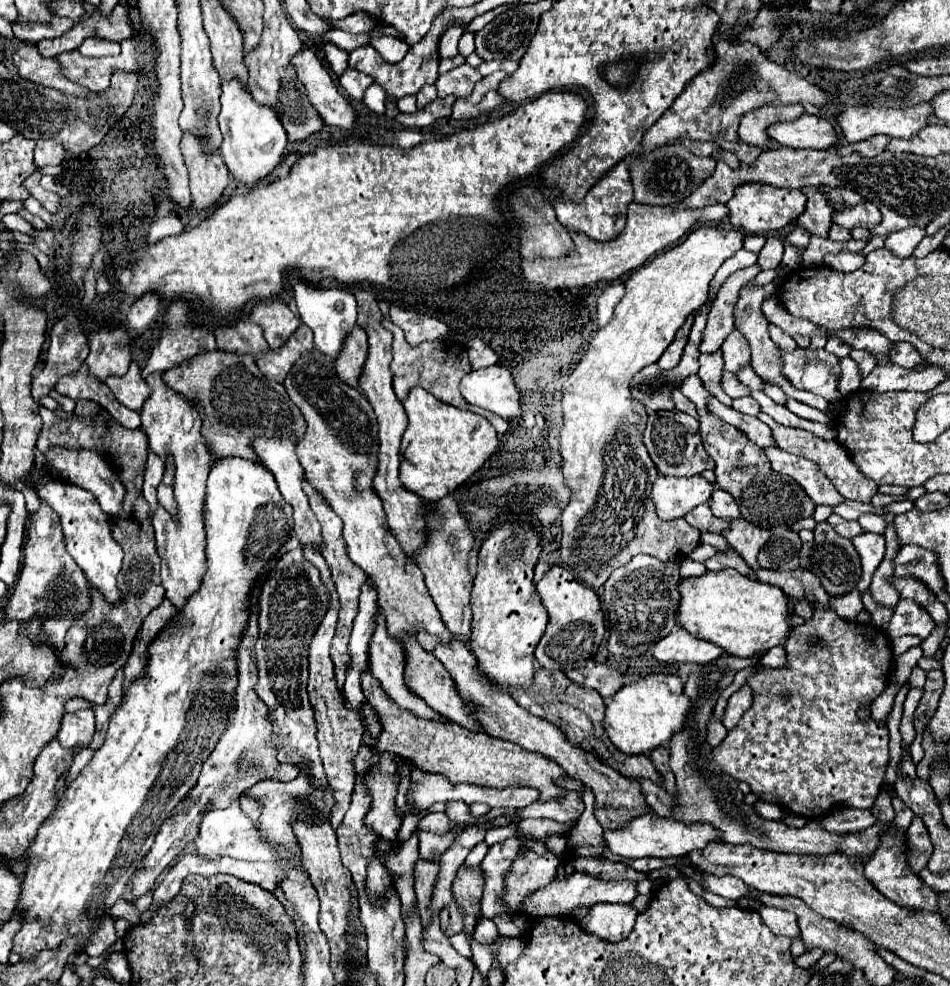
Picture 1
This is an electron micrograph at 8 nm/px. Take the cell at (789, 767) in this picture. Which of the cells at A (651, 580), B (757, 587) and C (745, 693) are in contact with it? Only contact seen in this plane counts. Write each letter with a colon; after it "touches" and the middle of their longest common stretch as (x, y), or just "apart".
A: apart
B: touches (788, 636)
C: touches (747, 708)

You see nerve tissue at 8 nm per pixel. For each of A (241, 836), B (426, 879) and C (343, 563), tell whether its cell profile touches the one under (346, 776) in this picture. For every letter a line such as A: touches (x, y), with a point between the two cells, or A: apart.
A: touches (333, 799)
B: apart
C: touches (337, 620)

